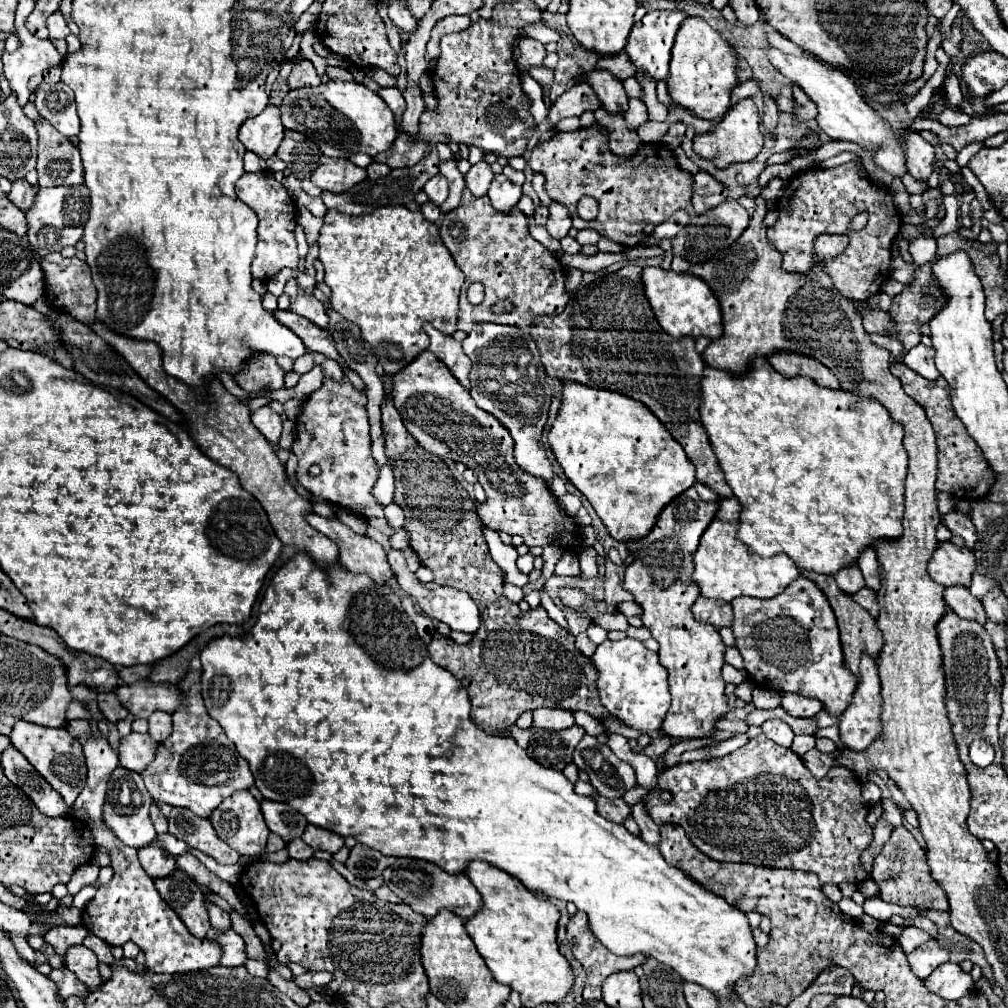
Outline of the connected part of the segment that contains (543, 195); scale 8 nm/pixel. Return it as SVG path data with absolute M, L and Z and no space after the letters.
M534 173L534 179L532 179L532 185L534 185L534 191L538 193L538 197L540 197L542 205L548 205L548 201L552 201L552 199L548 197L548 193L546 193L546 187L544 187L544 183L546 183L544 175L542 175L542 173Z

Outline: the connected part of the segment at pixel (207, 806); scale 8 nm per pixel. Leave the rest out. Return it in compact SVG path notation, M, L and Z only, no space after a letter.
M188 673L178 687L186 691L186 705L172 715L174 731L158 745L156 759L142 773L142 779L154 801L186 807L198 817L210 817L222 799L236 791L250 789L254 785L254 777L248 761L238 755L234 743L226 737L220 725L208 717L200 693L200 673Z

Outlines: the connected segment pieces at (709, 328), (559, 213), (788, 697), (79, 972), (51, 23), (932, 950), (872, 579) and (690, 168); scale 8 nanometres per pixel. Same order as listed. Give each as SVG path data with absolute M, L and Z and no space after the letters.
M644 267L642 281L646 285L646 297L656 313L662 329L678 339L680 335L690 337L710 337L718 339L722 335L722 307L718 307L718 299L706 281L694 277L690 273L674 273L662 267Z
M552 201L548 205L548 211L550 211L550 217L546 221L546 229L548 233L554 237L554 239L562 239L568 235L570 227L572 227L572 219L570 219L570 213L568 209L558 203L558 201Z
M782 693L782 707L794 717L814 717L822 711L822 703L810 697L800 697L796 693Z
M74 945L66 953L66 967L76 973L76 977L88 985L88 989L98 989L102 977L98 971L98 957L84 945Z
M56 11L48 17L48 31L50 31L50 39L64 39L70 35L70 29L60 11Z
M928 941L908 955L908 963L920 979L926 979L944 961L948 961L948 951L938 941Z
M868 547L862 551L862 555L858 555L858 567L866 579L866 585L874 591L878 591L880 587L880 575L878 575L878 561L876 561L876 553Z
M681 145L675 149L674 154L676 157L676 163L678 163L678 166L681 169L684 169L684 171L688 171L689 173L692 173L693 175L698 173L698 166L690 158L686 156Z

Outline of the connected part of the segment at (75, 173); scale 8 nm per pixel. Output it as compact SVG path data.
M48 121L36 123L38 129L38 185L80 185L84 183L84 169L78 147L60 135Z

